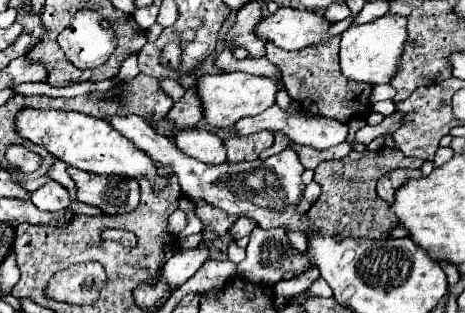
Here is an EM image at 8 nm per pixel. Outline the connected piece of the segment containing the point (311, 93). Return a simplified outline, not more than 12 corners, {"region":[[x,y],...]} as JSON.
{"region":[[339,36],[267,60],[301,110],[349,122],[369,116],[373,84],[345,80]]}

